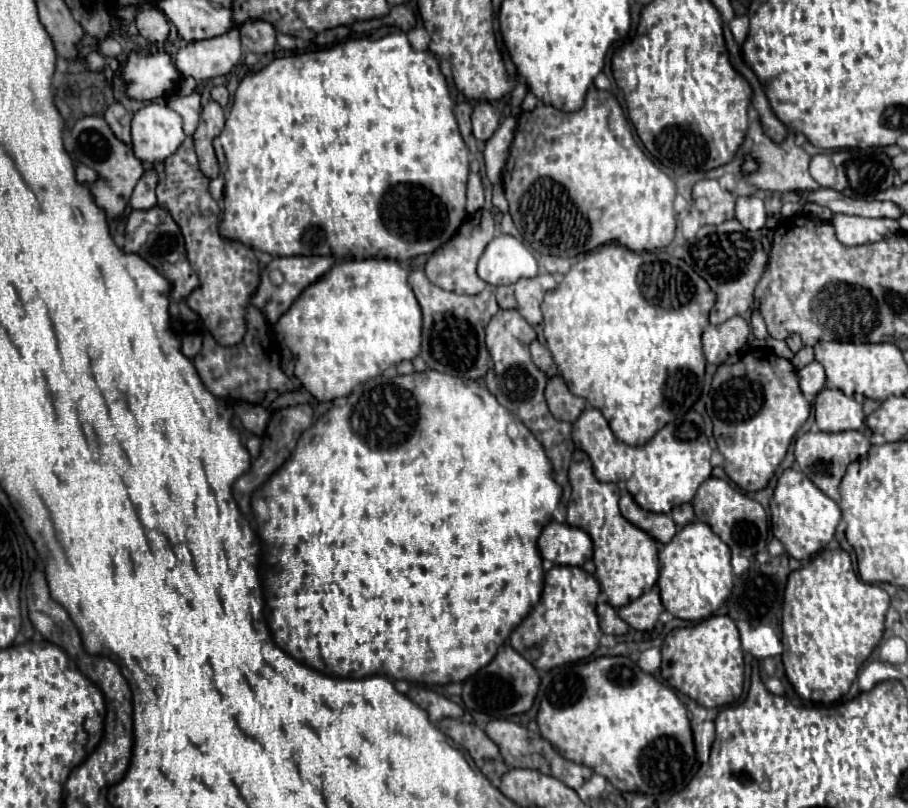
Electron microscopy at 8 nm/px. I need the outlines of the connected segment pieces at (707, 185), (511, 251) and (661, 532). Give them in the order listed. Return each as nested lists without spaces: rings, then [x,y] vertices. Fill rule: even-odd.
[[[699,180],[693,186],[693,200],[705,198],[709,208],[701,212],[701,224],[721,224],[735,216],[735,198],[723,190],[717,180]]]
[[[499,234],[487,244],[479,258],[477,274],[493,286],[515,284],[521,278],[537,276],[537,260],[521,240],[509,234]]]
[[[623,494],[619,506],[621,506],[621,514],[631,524],[635,524],[641,530],[649,532],[661,544],[667,544],[675,536],[675,532],[677,532],[675,522],[667,514],[655,514],[655,512],[641,510],[641,506],[637,506],[637,502],[633,502],[631,494]]]

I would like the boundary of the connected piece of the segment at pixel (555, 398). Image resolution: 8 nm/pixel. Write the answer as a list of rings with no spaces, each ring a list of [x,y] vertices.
[[[559,374],[549,378],[545,388],[545,398],[551,414],[563,422],[575,422],[579,414],[585,410],[585,400],[579,396],[573,396]]]

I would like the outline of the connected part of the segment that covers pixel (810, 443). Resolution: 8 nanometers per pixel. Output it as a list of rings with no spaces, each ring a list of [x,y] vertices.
[[[807,432],[795,442],[795,458],[801,472],[829,498],[839,502],[839,484],[845,476],[849,462],[865,456],[871,448],[869,438],[863,432]]]

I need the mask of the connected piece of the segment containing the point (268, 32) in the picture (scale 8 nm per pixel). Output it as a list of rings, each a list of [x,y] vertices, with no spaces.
[[[251,20],[241,26],[241,42],[249,52],[265,54],[275,48],[275,28],[263,20]]]

